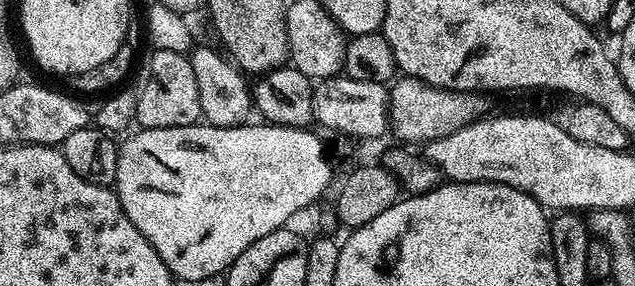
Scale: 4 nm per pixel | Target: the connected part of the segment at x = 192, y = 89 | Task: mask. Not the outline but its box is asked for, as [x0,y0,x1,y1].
[138,51,202,129]

